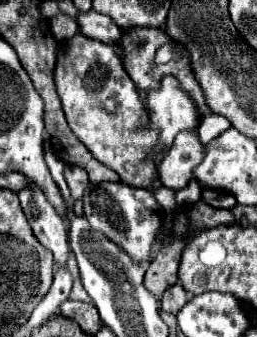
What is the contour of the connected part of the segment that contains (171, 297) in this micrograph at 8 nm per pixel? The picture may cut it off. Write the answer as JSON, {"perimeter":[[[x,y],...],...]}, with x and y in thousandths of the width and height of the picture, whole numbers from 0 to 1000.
{"perimeter":[[[681,840],[665,858],[642,864],[642,875],[634,875],[634,887],[626,887],[626,917],[650,923],[650,929],[696,929],[696,917],[704,917],[728,893],[735,893],[728,864],[720,864],[696,840]]]}

